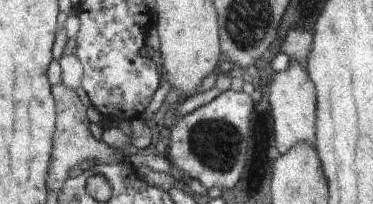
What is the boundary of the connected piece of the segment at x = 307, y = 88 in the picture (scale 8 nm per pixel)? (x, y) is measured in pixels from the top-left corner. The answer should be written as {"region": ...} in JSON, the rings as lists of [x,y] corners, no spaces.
{"region":[[[290,58],[287,70],[277,72],[273,76],[273,80],[269,84],[269,106],[271,106],[271,117],[273,118],[275,147],[281,156],[301,145],[314,146],[317,141],[317,92],[310,76],[297,60]]]}

